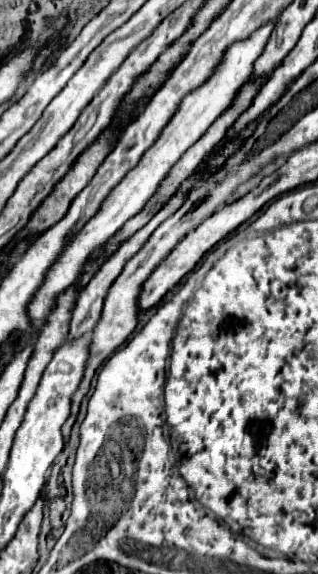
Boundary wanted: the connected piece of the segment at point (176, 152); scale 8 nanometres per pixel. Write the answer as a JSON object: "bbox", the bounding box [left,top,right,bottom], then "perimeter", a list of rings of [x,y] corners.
{"bbox":[28,23,274,331],"perimeter":[[[268,23],[262,29],[258,29],[248,41],[238,41],[236,45],[232,45],[226,51],[224,61],[216,67],[214,75],[204,85],[200,85],[196,91],[192,91],[190,95],[186,95],[182,99],[176,115],[166,125],[160,139],[144,153],[140,163],[112,189],[112,193],[102,203],[96,217],[92,217],[88,221],[88,225],[84,225],[84,229],[66,245],[62,257],[56,261],[56,265],[52,265],[52,269],[46,275],[44,285],[40,287],[40,291],[36,293],[34,301],[28,307],[28,315],[32,317],[32,325],[36,325],[36,331],[40,329],[40,325],[44,325],[44,317],[48,317],[48,309],[52,309],[52,305],[54,305],[52,301],[56,301],[58,293],[62,293],[68,285],[72,285],[72,281],[78,279],[88,255],[94,249],[98,249],[100,245],[104,245],[108,241],[108,237],[112,237],[124,225],[124,221],[132,219],[136,213],[142,211],[142,207],[156,193],[158,185],[164,181],[164,177],[174,167],[174,163],[186,153],[186,149],[190,145],[194,145],[206,133],[206,129],[214,123],[214,119],[218,119],[228,109],[228,105],[232,103],[232,99],[236,95],[236,89],[240,89],[244,85],[244,81],[248,79],[248,75],[252,73],[252,65],[254,65],[256,57],[262,53],[272,29],[274,29],[274,23]]]}

